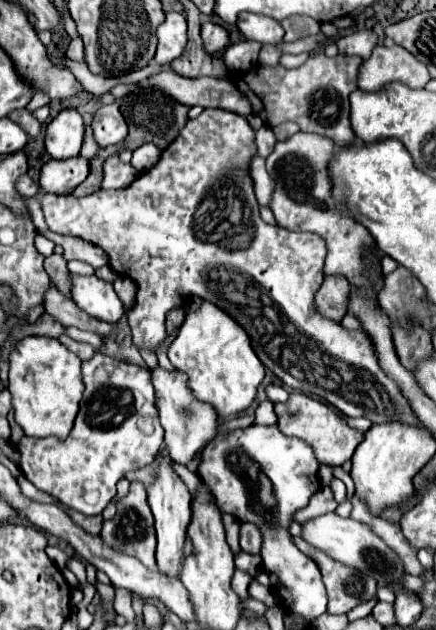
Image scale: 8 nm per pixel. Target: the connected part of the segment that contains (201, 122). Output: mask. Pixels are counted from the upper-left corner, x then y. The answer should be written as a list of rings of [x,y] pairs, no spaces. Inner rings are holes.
[[[204,109],[196,119],[188,119],[186,127],[182,127],[182,131],[178,133],[178,139],[174,139],[174,143],[170,143],[170,147],[166,147],[158,159],[158,163],[154,167],[150,167],[148,171],[144,171],[132,185],[128,185],[126,189],[118,189],[118,191],[96,191],[90,193],[86,197],[74,197],[74,195],[42,195],[40,203],[42,203],[42,211],[46,215],[46,225],[62,235],[74,235],[80,237],[92,245],[102,247],[108,255],[110,255],[110,267],[116,273],[126,273],[126,277],[130,277],[132,281],[136,281],[138,285],[138,295],[136,295],[136,303],[134,307],[126,313],[128,315],[128,325],[132,329],[132,337],[134,343],[138,345],[138,349],[152,349],[156,351],[156,347],[164,341],[166,337],[166,329],[164,329],[164,317],[172,307],[182,307],[188,295],[200,297],[200,299],[208,299],[212,303],[216,303],[218,307],[222,307],[228,315],[232,315],[250,335],[254,351],[258,355],[258,359],[264,363],[264,367],[268,367],[276,377],[282,379],[282,383],[294,391],[300,391],[304,395],[314,395],[324,399],[326,403],[334,405],[338,411],[342,411],[346,417],[366,417],[372,423],[386,423],[386,421],[400,421],[400,423],[408,423],[408,425],[418,425],[418,419],[414,419],[414,411],[410,411],[410,403],[406,403],[406,397],[402,395],[402,391],[398,391],[398,385],[382,371],[382,367],[378,367],[378,359],[374,359],[374,347],[370,347],[370,339],[366,339],[364,331],[350,331],[346,327],[342,327],[342,323],[336,323],[332,319],[324,319],[316,305],[314,305],[314,295],[316,289],[320,289],[322,281],[324,281],[324,257],[326,257],[326,245],[324,241],[314,235],[314,233],[294,233],[288,229],[282,229],[278,225],[268,225],[260,219],[258,213],[258,201],[254,197],[254,187],[252,187],[252,177],[250,177],[250,161],[256,155],[256,143],[252,137],[252,127],[248,125],[248,121],[236,113],[224,111],[224,109]],[[384,399],[388,399],[390,403],[394,403],[396,411],[392,415],[386,413],[386,405]]]

